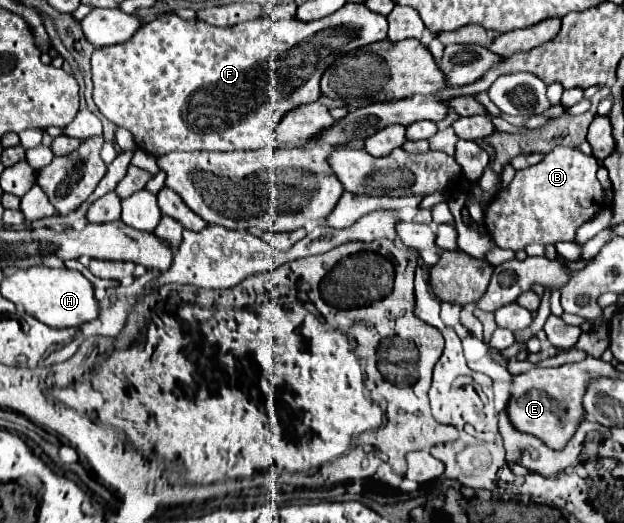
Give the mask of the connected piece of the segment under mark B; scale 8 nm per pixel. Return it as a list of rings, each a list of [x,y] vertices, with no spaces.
[[[555,147],[541,163],[517,171],[509,191],[493,197],[485,211],[485,227],[497,247],[519,251],[531,243],[573,241],[577,229],[605,207],[605,193],[597,179],[597,169],[599,165],[593,155],[571,147]]]

